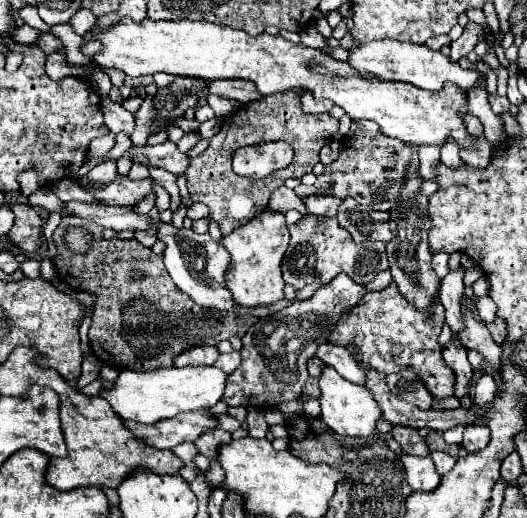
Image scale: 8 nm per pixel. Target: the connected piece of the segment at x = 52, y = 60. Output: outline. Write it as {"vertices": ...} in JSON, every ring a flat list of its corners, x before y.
{"vertices":[[49,54,47,56,47,74,49,76,55,76,55,80,61,80,65,76,83,76,83,78,91,78,91,74,87,70,81,70,81,68,73,68,67,64,65,56,61,54]]}

